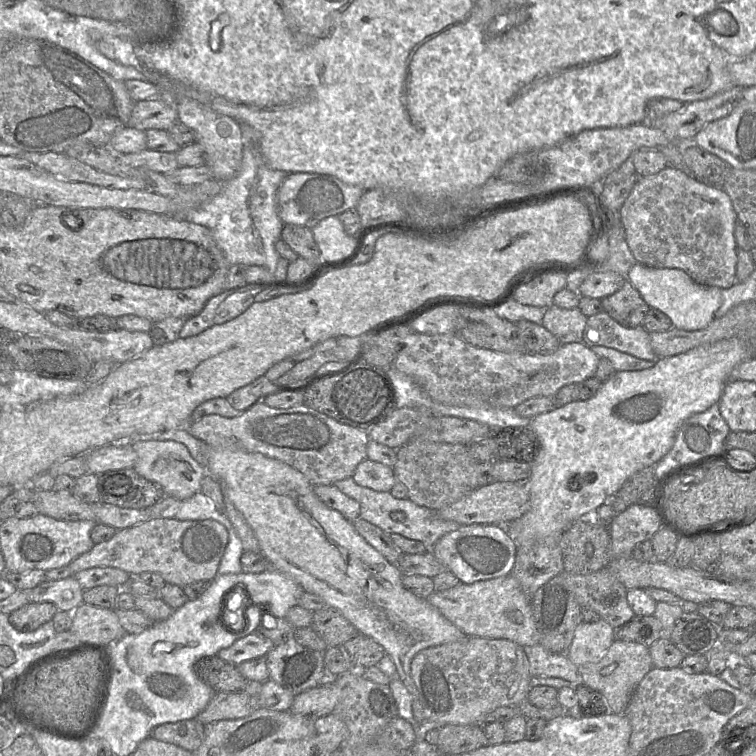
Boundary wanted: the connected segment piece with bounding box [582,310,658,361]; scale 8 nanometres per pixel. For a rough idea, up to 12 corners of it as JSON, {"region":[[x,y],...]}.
{"region":[[604,310],[587,318],[582,343],[656,361],[650,334]]}

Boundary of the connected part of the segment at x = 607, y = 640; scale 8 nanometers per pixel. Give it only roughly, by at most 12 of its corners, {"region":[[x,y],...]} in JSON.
{"region":[[605,620],[582,621],[567,657],[577,667],[596,663],[615,641]]}

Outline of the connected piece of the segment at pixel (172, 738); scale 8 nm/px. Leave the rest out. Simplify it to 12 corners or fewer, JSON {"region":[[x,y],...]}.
{"region":[[197,719],[161,724],[150,736],[194,752],[205,725]]}

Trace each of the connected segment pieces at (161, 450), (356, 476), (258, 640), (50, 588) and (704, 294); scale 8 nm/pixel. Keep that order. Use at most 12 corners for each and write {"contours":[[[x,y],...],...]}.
{"contours":[[[139,440],[133,469],[184,501],[206,469],[183,444]],[[368,458],[358,464],[356,484],[390,492],[397,482],[393,468]],[[259,630],[221,649],[234,665],[265,657],[275,644]],[[73,576],[44,581],[26,593],[30,603],[49,602],[73,612],[84,589]],[[636,263],[626,280],[673,327],[706,328],[720,288]]]}

